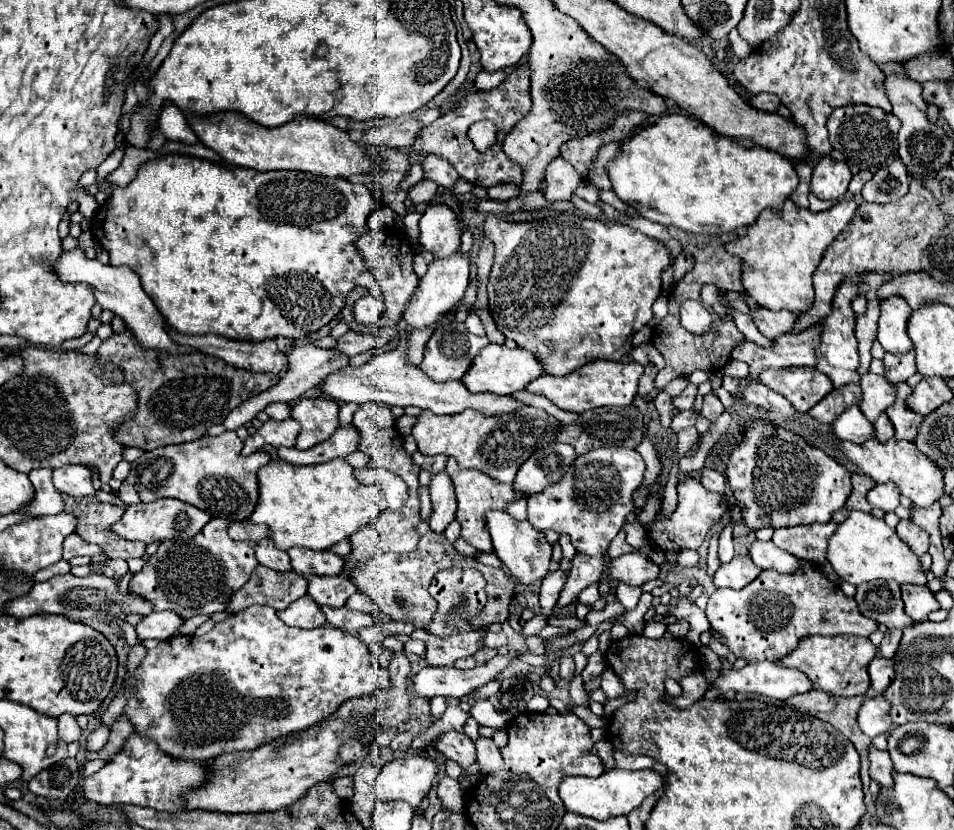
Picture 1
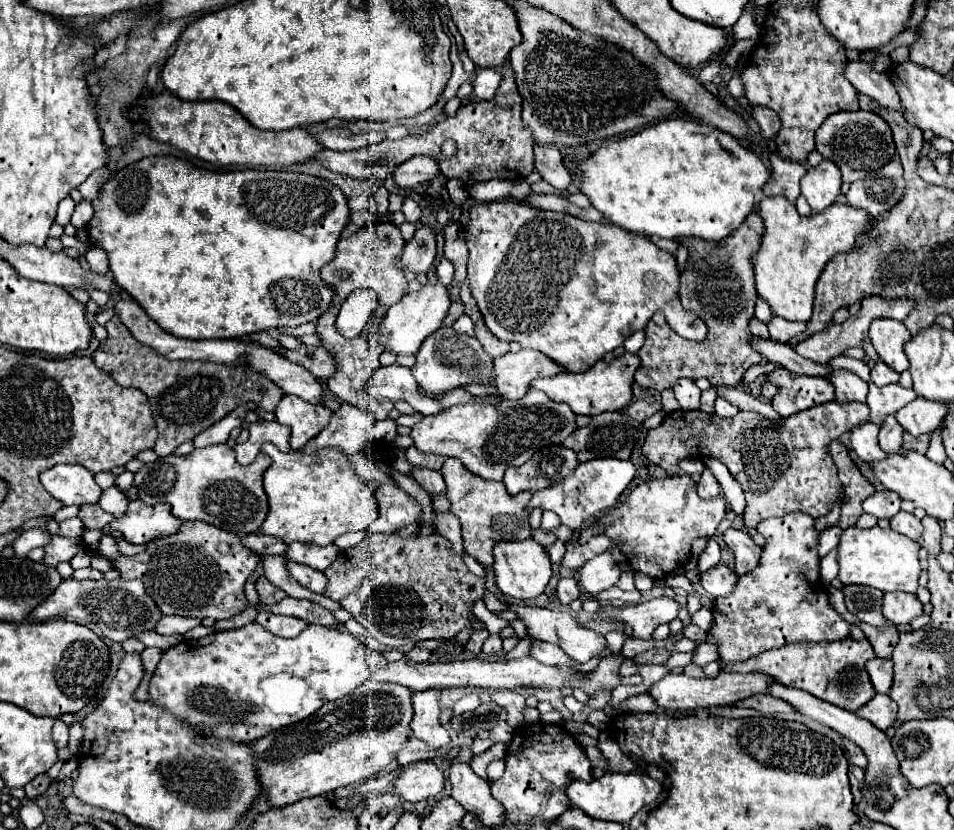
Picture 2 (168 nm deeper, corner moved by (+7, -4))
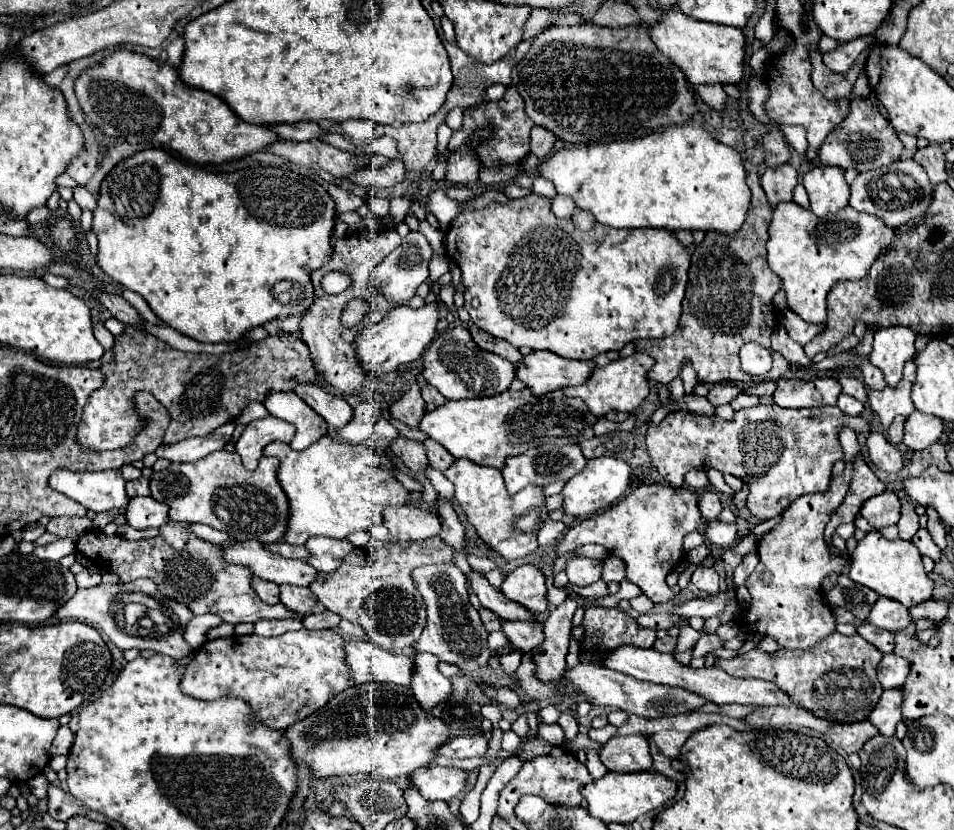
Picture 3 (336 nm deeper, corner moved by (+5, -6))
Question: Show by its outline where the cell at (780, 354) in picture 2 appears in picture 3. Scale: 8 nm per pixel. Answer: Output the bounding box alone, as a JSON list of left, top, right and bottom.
[837,376,869,410]

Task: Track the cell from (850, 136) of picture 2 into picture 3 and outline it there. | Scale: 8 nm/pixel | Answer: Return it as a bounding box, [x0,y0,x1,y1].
[819,98,903,172]

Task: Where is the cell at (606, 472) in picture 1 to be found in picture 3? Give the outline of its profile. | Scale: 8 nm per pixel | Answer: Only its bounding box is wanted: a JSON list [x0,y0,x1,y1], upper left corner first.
[563,458,631,518]

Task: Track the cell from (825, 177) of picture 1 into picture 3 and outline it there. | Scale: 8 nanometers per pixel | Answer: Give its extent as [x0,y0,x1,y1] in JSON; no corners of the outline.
[803,166,849,216]

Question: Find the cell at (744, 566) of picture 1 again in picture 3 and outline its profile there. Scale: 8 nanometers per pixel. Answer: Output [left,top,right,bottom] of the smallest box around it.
[691,566,721,594]

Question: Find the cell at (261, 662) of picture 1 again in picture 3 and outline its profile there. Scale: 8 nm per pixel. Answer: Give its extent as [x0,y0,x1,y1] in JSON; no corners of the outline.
[183,630,351,730]

